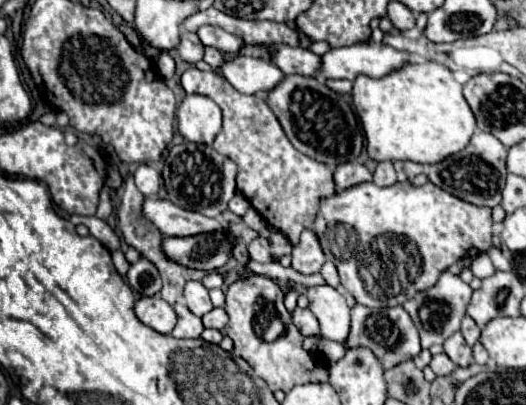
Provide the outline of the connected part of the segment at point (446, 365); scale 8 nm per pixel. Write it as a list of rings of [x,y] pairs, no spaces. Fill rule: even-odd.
[[[437,354],[431,358],[431,370],[437,374],[437,376],[445,376],[445,374],[451,374],[457,366],[449,360],[447,354]]]

